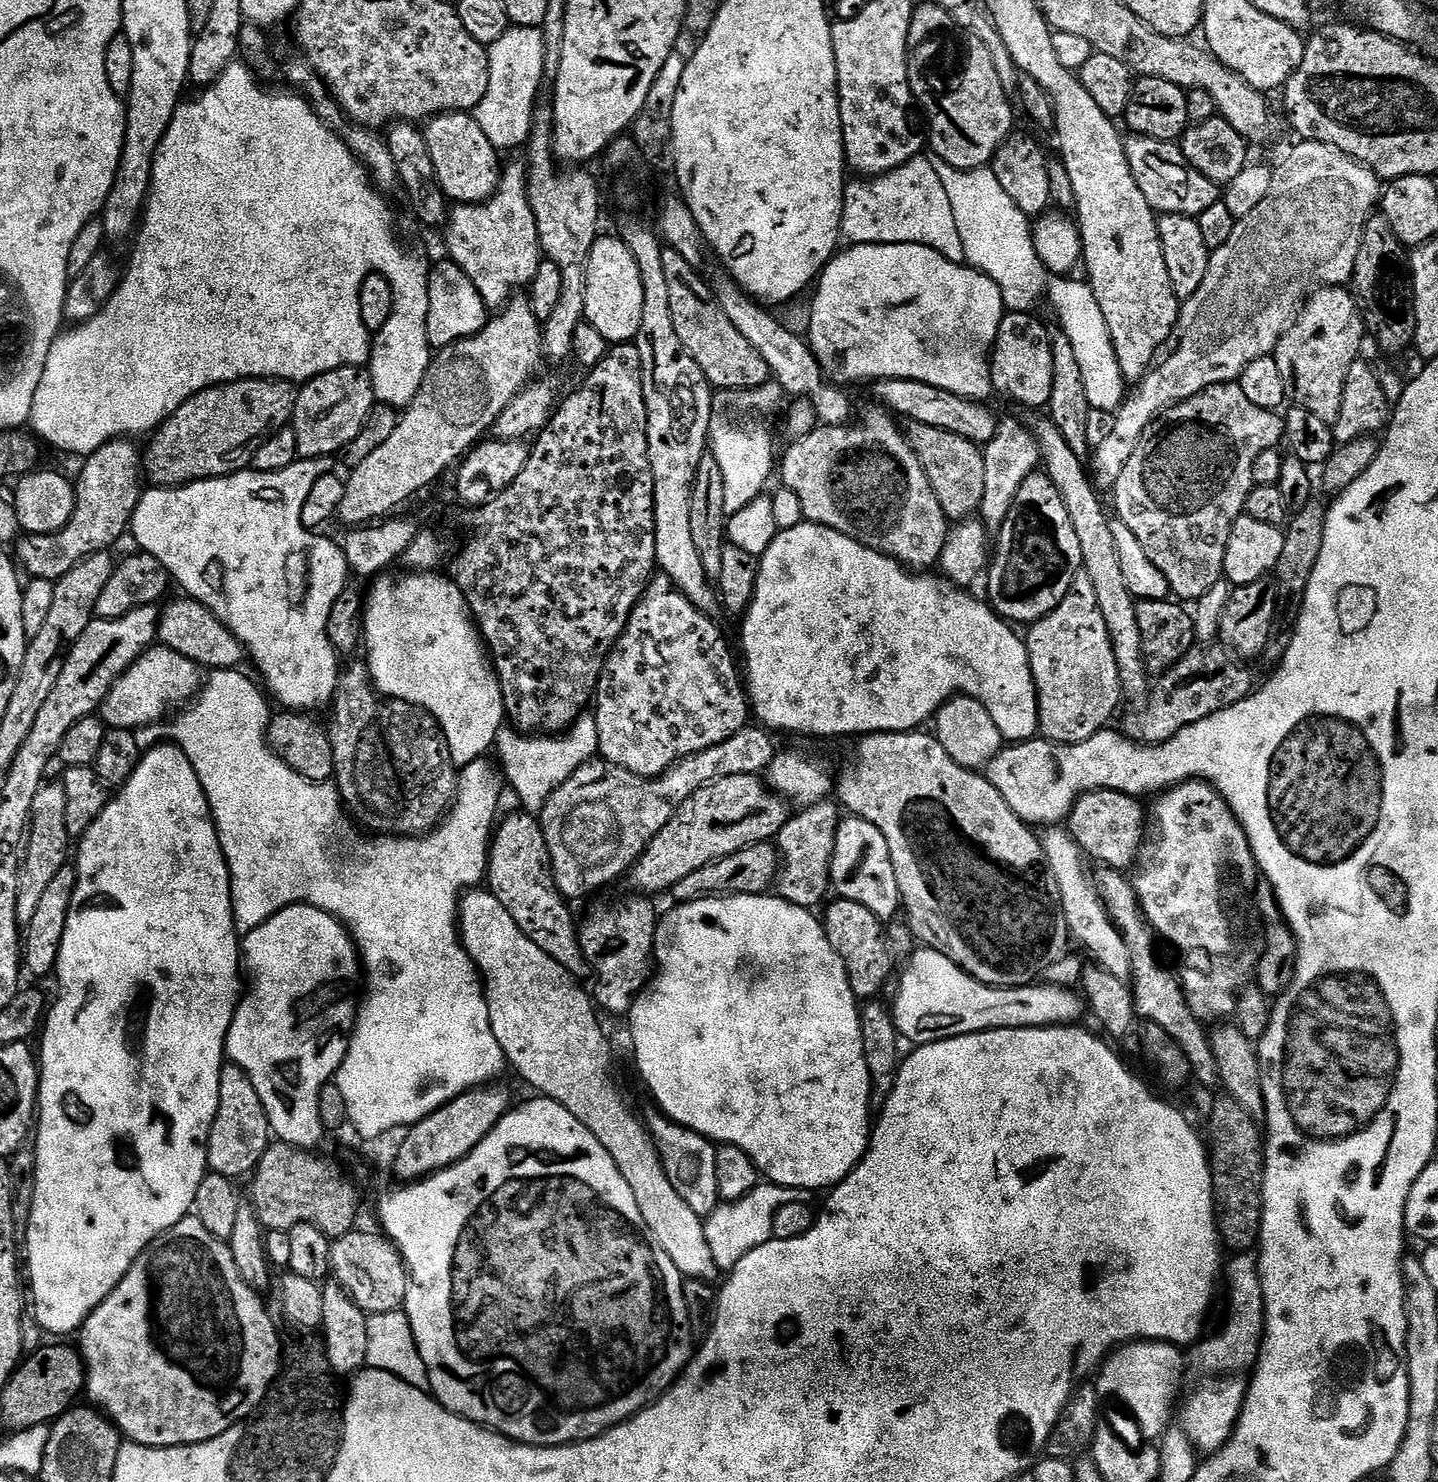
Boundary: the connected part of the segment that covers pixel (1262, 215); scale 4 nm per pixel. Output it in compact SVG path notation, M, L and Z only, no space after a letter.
M1300 140L1296 142L1296 145L1289 150L1288 157L1280 165L1275 165L1272 168L1272 181L1270 182L1270 190L1266 190L1266 198L1262 198L1262 202L1258 202L1258 206L1254 206L1254 210L1250 210L1250 214L1239 217L1233 226L1233 233L1230 238L1221 247L1211 251L1210 266L1206 270L1206 278L1202 282L1202 286L1198 286L1197 292L1190 299L1181 303L1180 317L1176 323L1174 339L1171 341L1170 347L1149 368L1148 373L1138 381L1135 385L1136 392L1129 391L1124 403L1116 409L1116 421L1114 422L1114 430L1111 432L1110 438L1106 438L1106 442L1102 442L1102 446L1098 446L1090 456L1090 476L1097 489L1115 489L1118 478L1122 478L1122 470L1126 466L1126 462L1130 462L1130 454L1134 454L1134 450L1140 444L1145 433L1163 417L1164 413L1170 411L1175 404L1181 404L1184 400L1194 398L1194 394L1198 394L1210 386L1239 381L1240 376L1246 370L1246 366L1250 366L1250 362L1258 362L1258 358L1273 355L1278 342L1282 338L1282 334L1287 332L1289 326L1292 325L1293 320L1296 319L1296 316L1304 306L1305 300L1308 299L1313 290L1318 288L1339 288L1351 281L1354 274L1354 262L1358 258L1358 246L1362 242L1364 223L1368 221L1369 216L1377 211L1378 201L1381 199L1381 196L1382 181L1380 177L1374 175L1364 164L1360 164L1354 158L1347 156L1342 150L1338 150L1329 144L1314 142L1313 140Z

